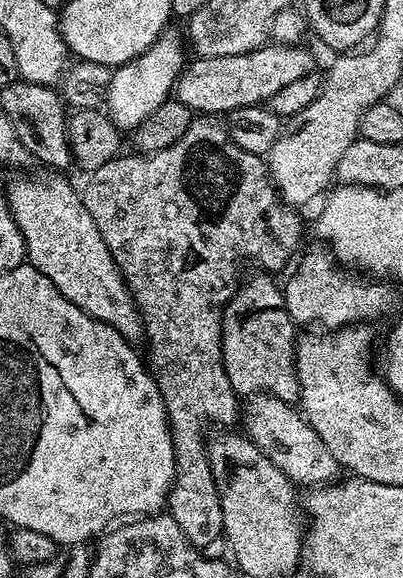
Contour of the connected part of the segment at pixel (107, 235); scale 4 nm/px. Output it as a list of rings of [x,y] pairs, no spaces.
[[[202,113],[191,118],[188,125],[188,133],[180,137],[168,147],[156,152],[154,155],[145,153],[133,153],[134,155],[119,154],[117,159],[108,161],[108,165],[100,165],[100,169],[89,172],[85,176],[86,188],[81,188],[80,194],[82,204],[86,206],[86,211],[92,213],[92,221],[96,221],[96,229],[100,229],[100,237],[104,237],[104,245],[108,245],[108,253],[112,253],[114,264],[120,269],[122,280],[126,282],[126,287],[134,296],[134,304],[138,307],[138,312],[142,314],[142,326],[144,328],[145,346],[150,346],[150,359],[148,355],[148,367],[152,372],[164,401],[166,419],[170,422],[170,432],[172,433],[172,449],[174,450],[174,484],[170,486],[170,498],[168,500],[168,514],[174,518],[176,525],[180,525],[180,533],[193,547],[207,549],[213,545],[217,539],[223,538],[222,526],[224,525],[224,509],[220,509],[220,493],[216,489],[216,481],[212,477],[212,465],[208,461],[206,452],[207,436],[202,436],[202,427],[209,423],[226,423],[222,425],[234,425],[230,423],[239,422],[240,419],[240,399],[234,394],[232,385],[228,381],[228,373],[224,369],[224,357],[222,356],[222,310],[228,305],[228,301],[233,297],[234,292],[240,286],[238,279],[238,263],[245,259],[255,259],[258,263],[263,263],[265,270],[275,273],[294,255],[294,250],[298,247],[298,242],[302,239],[302,219],[295,208],[290,207],[281,197],[278,190],[274,188],[274,180],[268,174],[266,160],[263,156],[248,153],[248,149],[240,149],[236,141],[232,141],[226,124],[221,118],[210,113]]]

